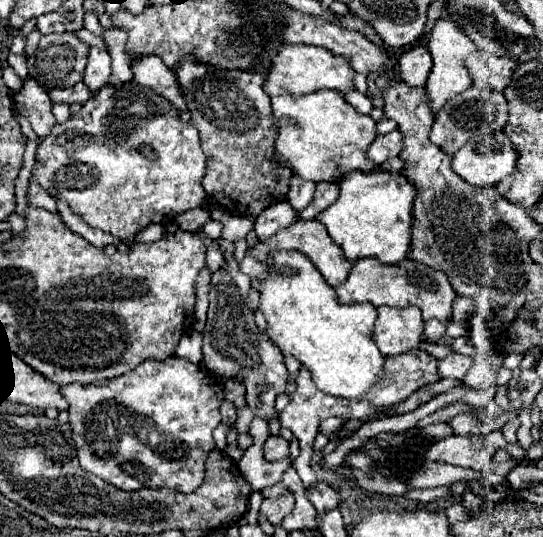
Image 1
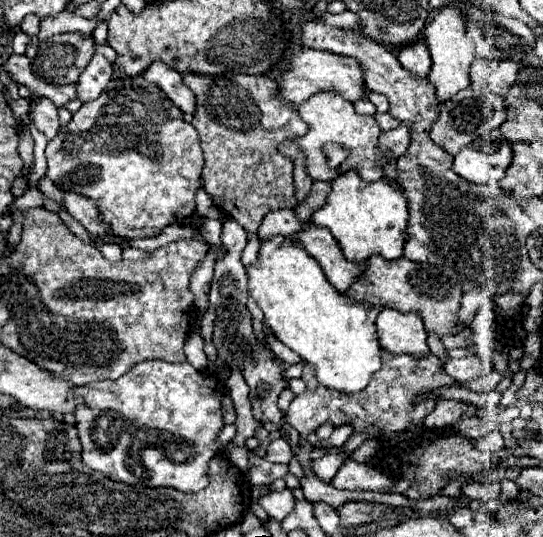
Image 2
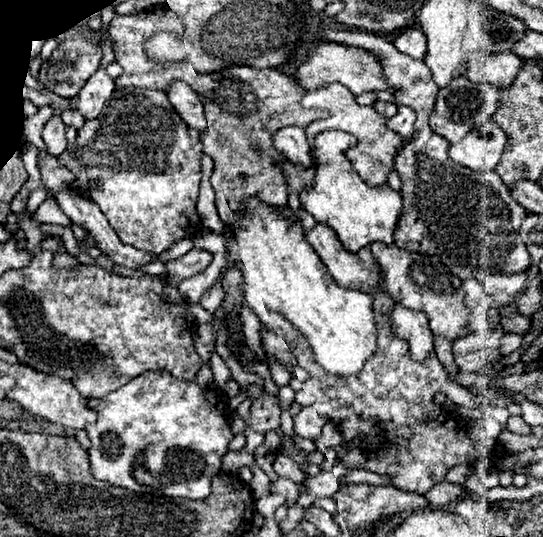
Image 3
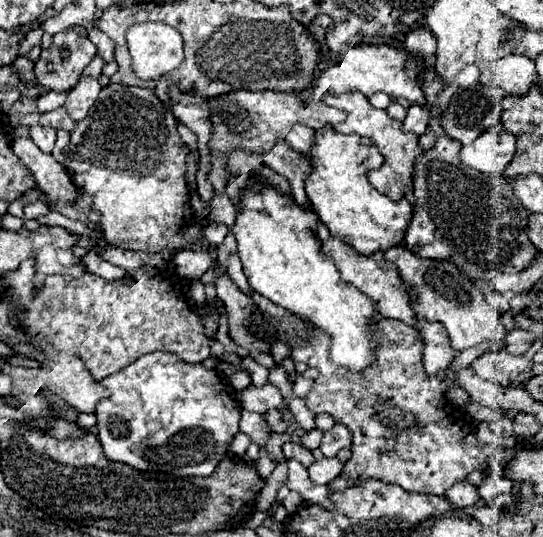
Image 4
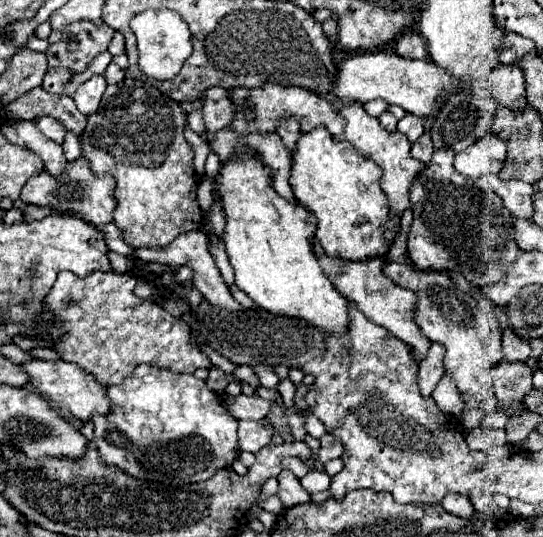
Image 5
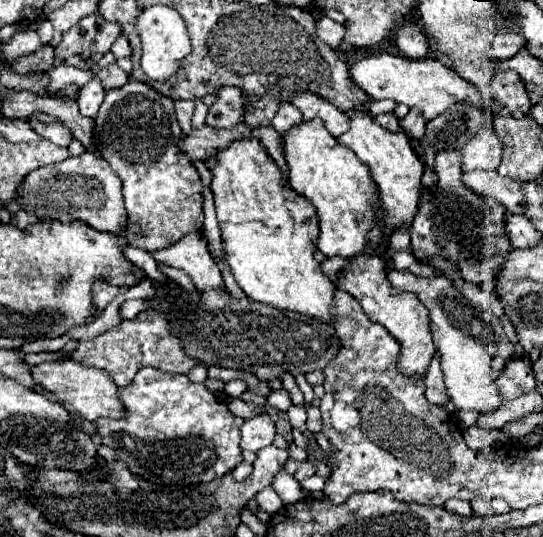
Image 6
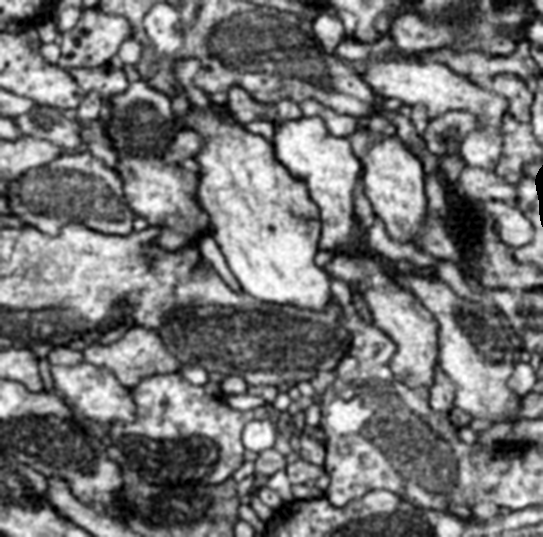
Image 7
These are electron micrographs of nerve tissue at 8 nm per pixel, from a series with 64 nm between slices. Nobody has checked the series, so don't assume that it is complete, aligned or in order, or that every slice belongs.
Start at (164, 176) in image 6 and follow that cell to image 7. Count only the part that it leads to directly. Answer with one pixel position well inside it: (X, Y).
(141, 128)

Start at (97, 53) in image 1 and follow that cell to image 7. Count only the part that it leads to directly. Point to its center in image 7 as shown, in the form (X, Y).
(89, 109)

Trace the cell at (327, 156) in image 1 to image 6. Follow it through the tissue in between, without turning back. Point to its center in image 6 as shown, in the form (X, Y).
(396, 171)

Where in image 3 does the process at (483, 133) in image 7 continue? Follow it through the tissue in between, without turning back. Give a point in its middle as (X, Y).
(482, 150)

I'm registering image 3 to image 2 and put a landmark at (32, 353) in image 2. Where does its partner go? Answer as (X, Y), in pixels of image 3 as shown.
(35, 365)

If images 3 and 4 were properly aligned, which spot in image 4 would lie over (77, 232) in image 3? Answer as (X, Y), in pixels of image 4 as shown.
(67, 229)

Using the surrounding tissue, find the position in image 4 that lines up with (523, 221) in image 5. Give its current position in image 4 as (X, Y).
(530, 212)

